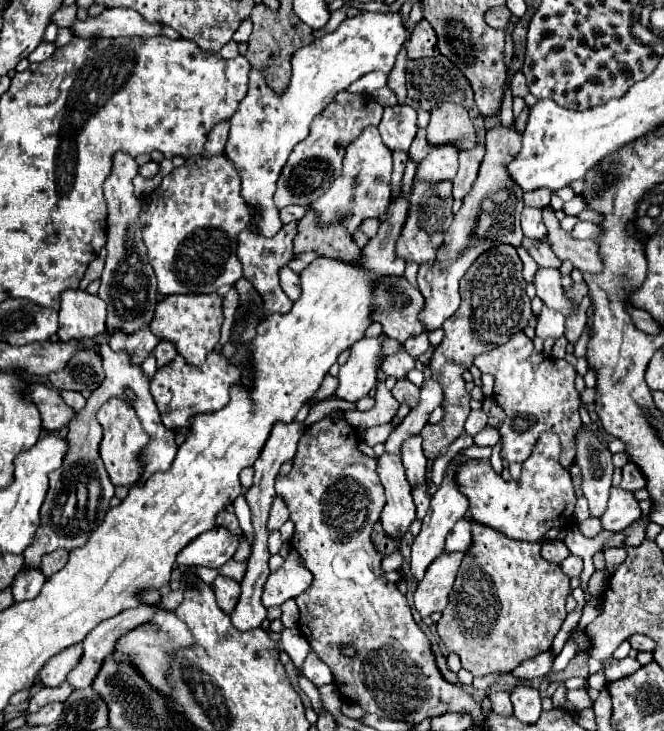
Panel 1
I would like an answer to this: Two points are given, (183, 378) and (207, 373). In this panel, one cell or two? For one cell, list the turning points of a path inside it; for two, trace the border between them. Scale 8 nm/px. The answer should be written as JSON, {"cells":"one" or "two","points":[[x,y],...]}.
{"cells":"one","points":[[208,374]]}

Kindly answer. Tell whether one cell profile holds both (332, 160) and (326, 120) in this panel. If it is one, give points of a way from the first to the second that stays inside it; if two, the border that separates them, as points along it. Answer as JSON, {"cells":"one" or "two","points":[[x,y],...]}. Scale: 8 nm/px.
{"cells":"one","points":[[330,140]]}

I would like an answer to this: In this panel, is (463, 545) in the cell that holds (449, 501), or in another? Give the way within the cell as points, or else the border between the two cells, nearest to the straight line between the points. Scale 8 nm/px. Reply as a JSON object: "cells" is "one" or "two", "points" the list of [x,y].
{"cells":"two","points":[[445,552],[447,535],[449,535],[449,533],[453,530],[453,527],[457,524],[457,521],[459,519],[464,518],[464,516],[467,515]]}

